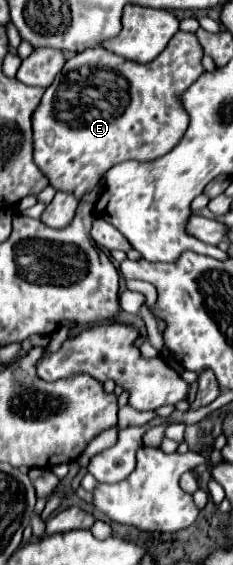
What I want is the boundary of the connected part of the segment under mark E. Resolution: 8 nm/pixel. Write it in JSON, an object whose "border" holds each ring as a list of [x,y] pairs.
{"border":[[[178,31],[166,49],[152,63],[134,63],[102,47],[84,49],[64,63],[60,75],[44,91],[42,103],[32,117],[34,125],[34,159],[56,191],[68,191],[82,199],[104,177],[108,169],[122,161],[150,161],[168,153],[188,127],[188,113],[182,105],[182,93],[204,73],[202,47],[194,33]]]}

